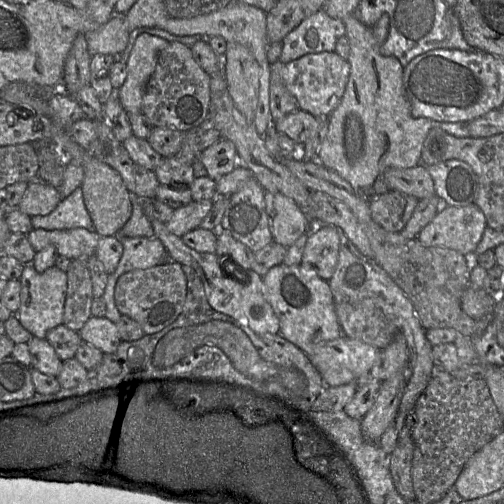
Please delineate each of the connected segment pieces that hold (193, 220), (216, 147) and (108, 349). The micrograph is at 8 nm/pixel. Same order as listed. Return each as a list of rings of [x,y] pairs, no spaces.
[[[213,200],[191,201],[189,204],[174,209],[171,218],[165,223],[172,234],[182,237],[188,231],[199,227],[209,213]]]
[[[224,138],[203,150],[199,159],[207,170],[207,176],[213,180],[231,172],[238,164],[235,145]]]
[[[91,316],[78,333],[82,342],[98,348],[103,354],[114,352],[122,341],[116,324],[105,316]]]

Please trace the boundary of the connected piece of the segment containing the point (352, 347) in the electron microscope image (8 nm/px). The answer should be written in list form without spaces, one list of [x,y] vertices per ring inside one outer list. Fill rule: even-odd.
[[[345,335],[322,341],[309,353],[326,386],[340,386],[368,378],[381,350]]]

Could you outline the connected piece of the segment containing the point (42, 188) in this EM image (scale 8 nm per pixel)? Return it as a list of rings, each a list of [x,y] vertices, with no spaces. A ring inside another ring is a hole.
[[[35,179],[28,182],[17,209],[30,217],[45,216],[56,208],[60,200],[60,194],[56,188]]]

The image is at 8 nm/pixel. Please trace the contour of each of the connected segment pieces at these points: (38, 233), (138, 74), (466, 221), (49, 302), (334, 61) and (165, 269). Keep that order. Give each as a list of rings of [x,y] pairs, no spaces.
[[[73,228],[66,230],[32,229],[27,238],[35,252],[53,245],[57,255],[73,259],[88,259],[95,255],[99,235],[93,229]]]
[[[140,34],[126,62],[127,76],[115,94],[127,114],[141,114],[146,85],[153,74],[159,53],[167,47],[166,39]]]
[[[474,202],[462,207],[446,205],[416,238],[425,247],[444,247],[467,255],[474,252],[485,228],[485,215]]]
[[[25,264],[19,281],[20,306],[14,315],[33,337],[44,339],[51,329],[63,323],[67,288],[66,272],[53,266],[38,273],[32,264]]]
[[[335,51],[308,53],[300,58],[284,64],[281,69],[282,81],[296,99],[298,108],[314,117],[326,117],[339,104],[349,77],[350,66]]]
[[[167,260],[147,269],[122,274],[116,282],[114,299],[121,315],[134,319],[144,334],[154,334],[172,324],[183,309],[186,297],[186,277],[182,265]]]

